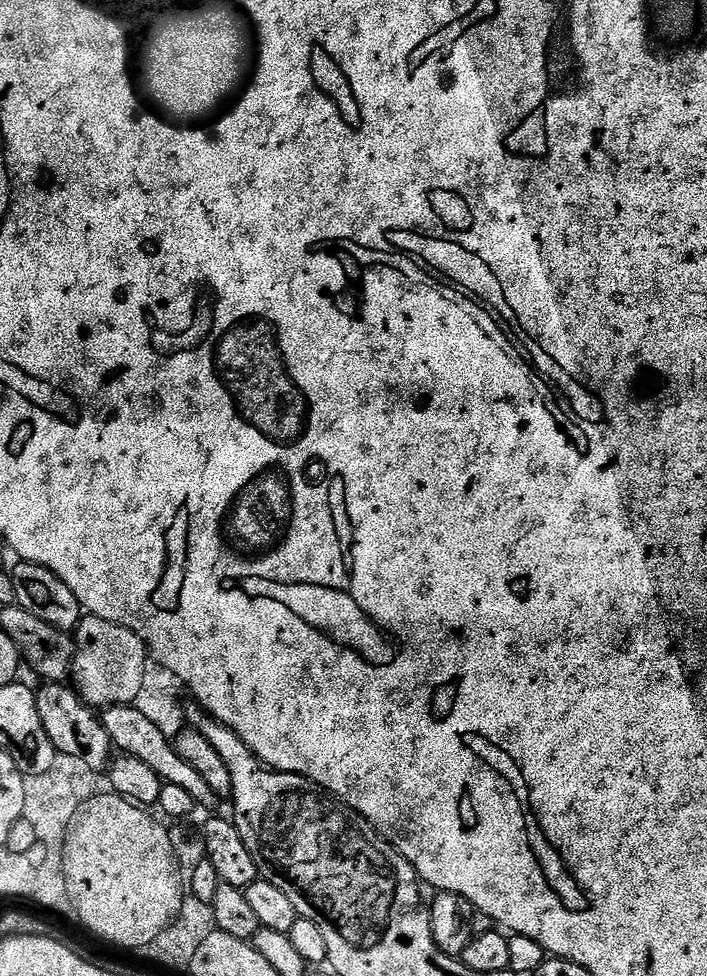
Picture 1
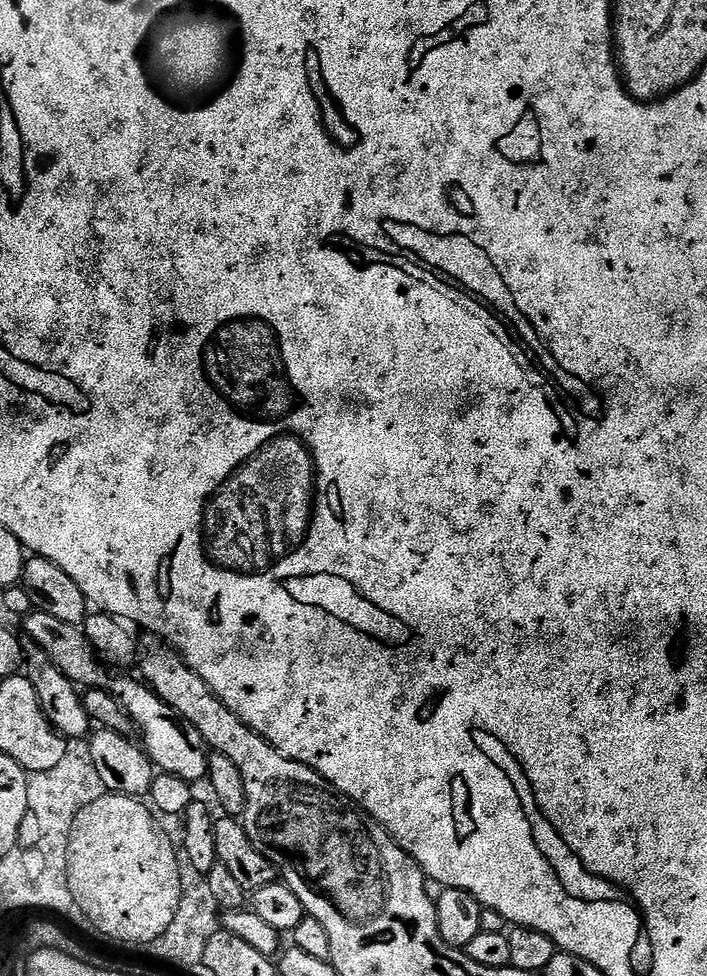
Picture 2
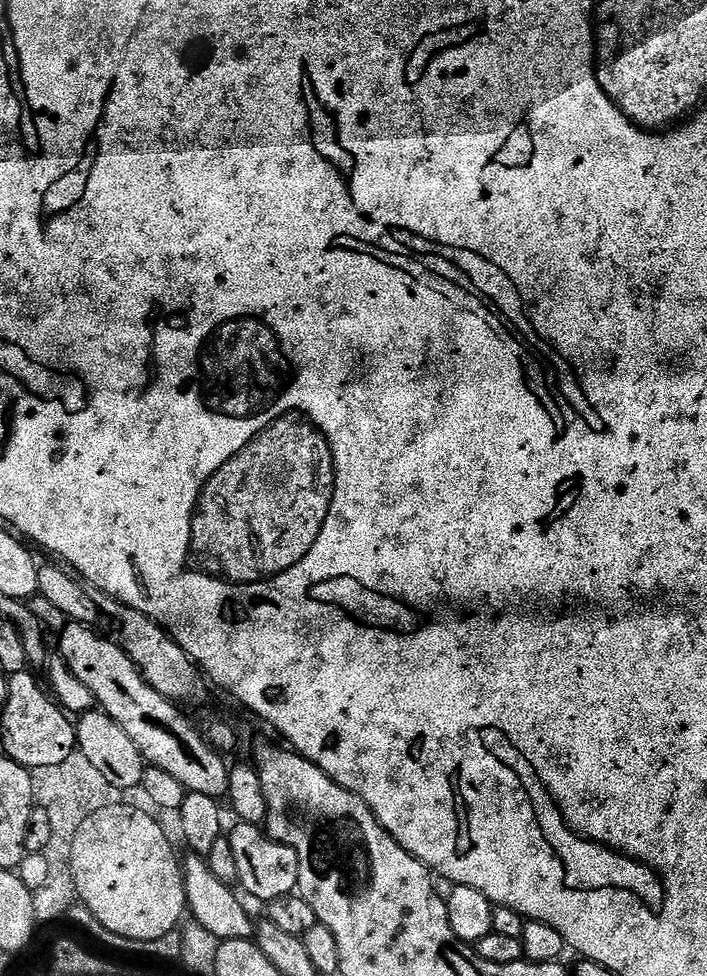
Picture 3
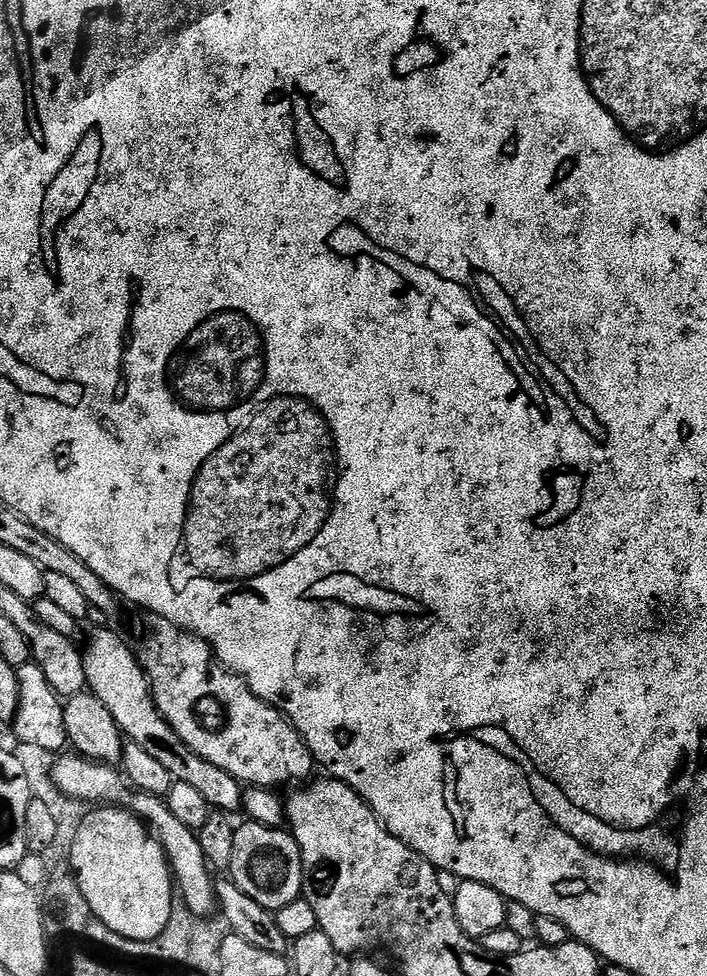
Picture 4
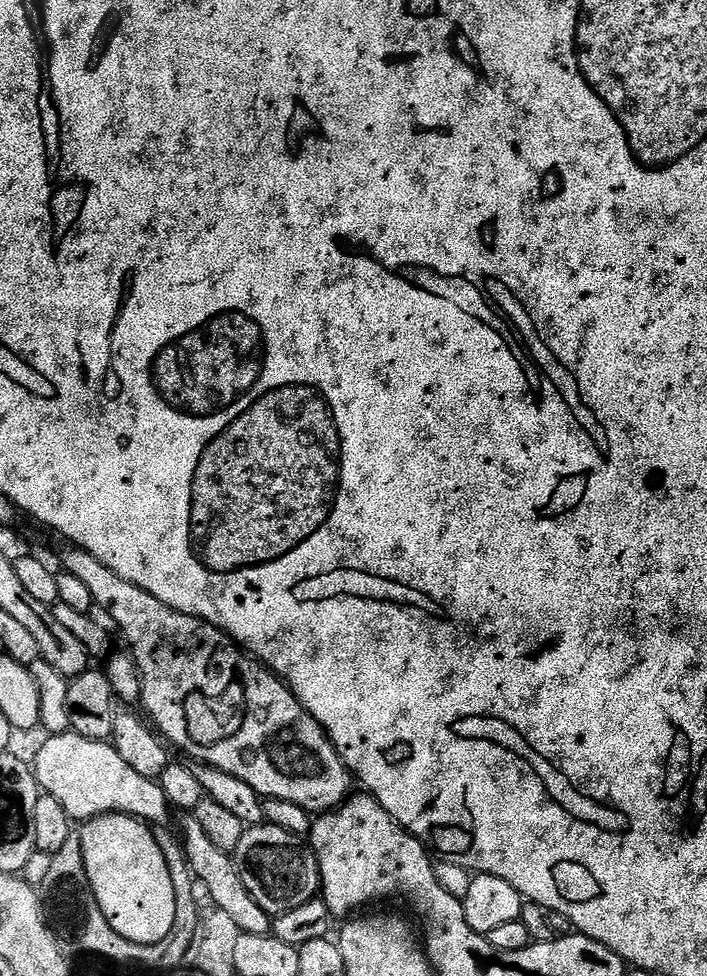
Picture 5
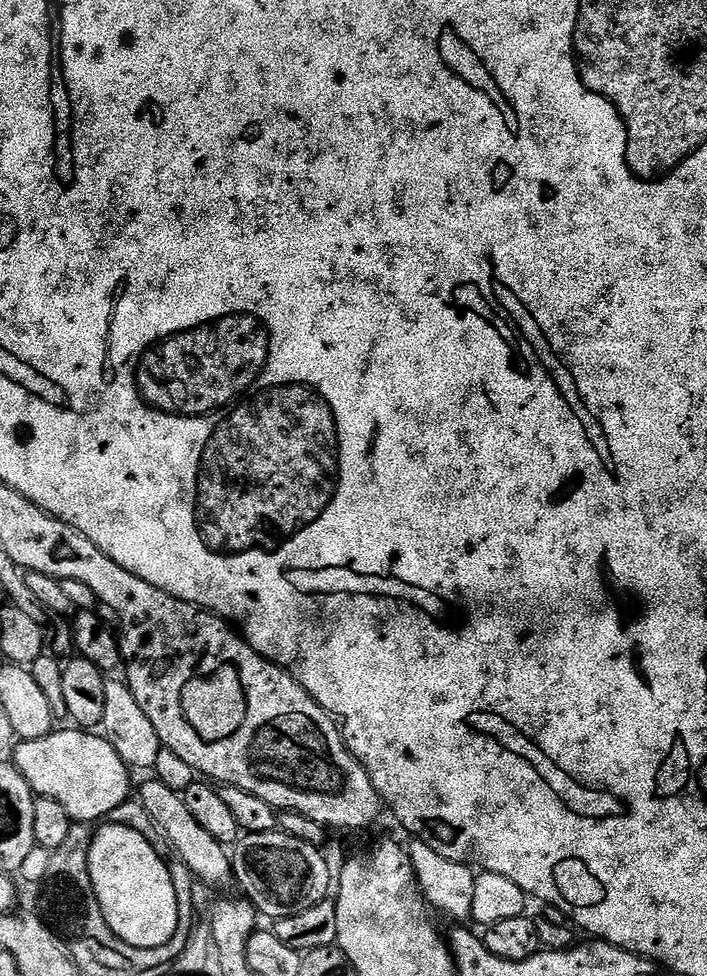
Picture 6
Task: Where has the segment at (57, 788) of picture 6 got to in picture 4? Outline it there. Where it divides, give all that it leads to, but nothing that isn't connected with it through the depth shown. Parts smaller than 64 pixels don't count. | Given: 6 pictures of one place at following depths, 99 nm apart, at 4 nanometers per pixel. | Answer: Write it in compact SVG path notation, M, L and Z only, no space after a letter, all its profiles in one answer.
M76 754L61 755L54 763L52 769L52 780L65 797L75 799L79 802L94 802L93 804L119 804L129 806L129 809L155 831L154 834L164 853L168 857L169 868L172 869L173 881L176 883L177 891L182 893L186 905L190 908L195 919L210 915L218 906L216 898L215 881L211 865L202 851L199 835L179 821L167 803L158 796L146 795L145 792L133 793L131 787L126 783L125 777L111 765L96 763L83 756Z

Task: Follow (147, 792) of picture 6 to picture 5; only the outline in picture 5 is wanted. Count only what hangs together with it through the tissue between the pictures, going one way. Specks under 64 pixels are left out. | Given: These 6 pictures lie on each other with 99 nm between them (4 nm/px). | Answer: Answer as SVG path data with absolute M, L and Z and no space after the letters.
M188 814L184 821L178 827L178 836L182 841L184 852L188 857L188 864L192 868L192 874L195 879L202 885L206 891L207 899L217 904L221 911L223 919L232 923L236 930L245 932L246 934L262 934L269 935L272 930L273 917L269 916L266 910L262 910L258 906L258 902L254 902L254 898L250 898L250 890L246 890L246 886L242 886L242 878L238 878L236 873L235 859L229 853L218 850L218 846L214 846L214 842L210 842L210 838L206 838L206 833L202 831L202 826L198 826L195 815Z

